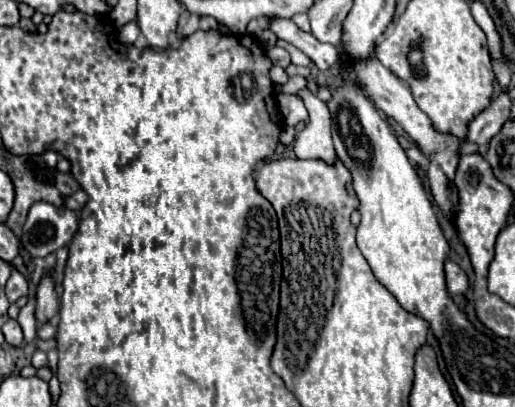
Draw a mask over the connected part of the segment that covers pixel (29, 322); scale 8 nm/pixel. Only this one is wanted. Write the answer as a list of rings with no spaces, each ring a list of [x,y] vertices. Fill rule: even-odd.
[[[30,299],[22,309],[20,309],[20,315],[18,315],[18,323],[24,331],[24,341],[20,347],[28,345],[30,341],[34,341],[36,337],[36,331],[38,331],[38,325],[36,325],[36,319],[34,319],[34,307],[36,307],[36,301]]]

